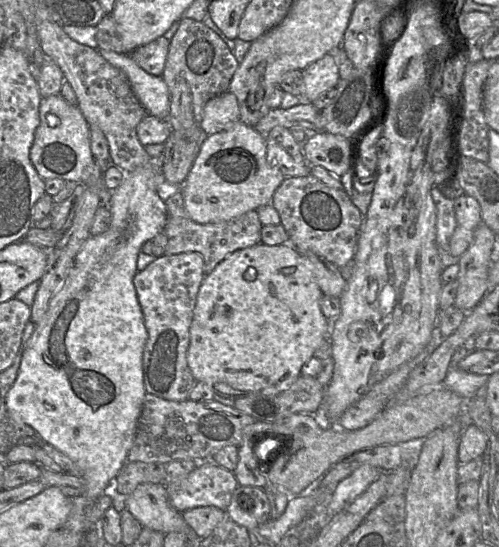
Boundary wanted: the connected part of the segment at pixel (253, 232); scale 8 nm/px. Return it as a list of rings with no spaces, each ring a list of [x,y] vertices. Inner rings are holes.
[[[182,192],[167,200],[167,223],[164,228],[168,237],[165,255],[198,252],[204,258],[204,272],[211,273],[215,267],[233,252],[261,243],[261,223],[257,210],[249,211],[238,218],[220,223],[200,224],[193,221],[185,210]]]

